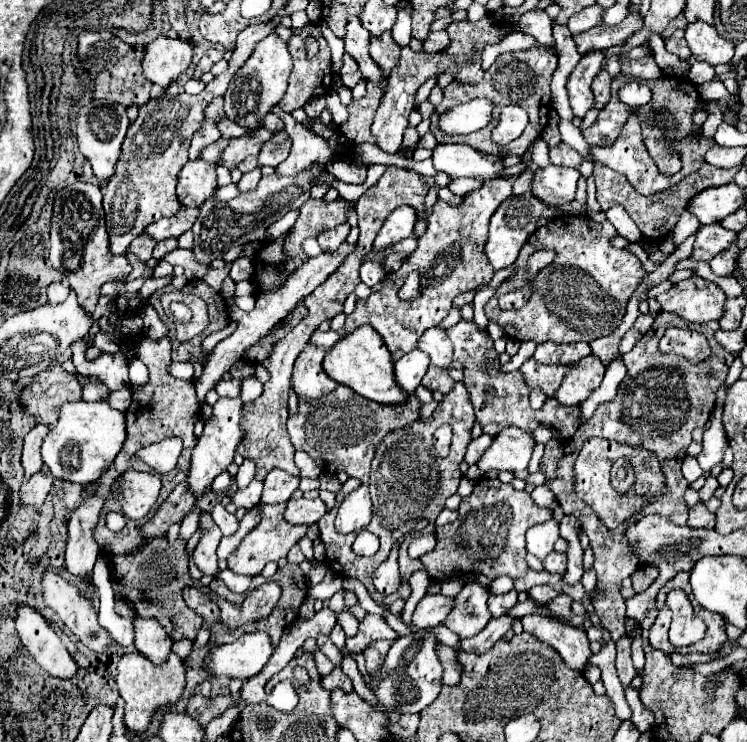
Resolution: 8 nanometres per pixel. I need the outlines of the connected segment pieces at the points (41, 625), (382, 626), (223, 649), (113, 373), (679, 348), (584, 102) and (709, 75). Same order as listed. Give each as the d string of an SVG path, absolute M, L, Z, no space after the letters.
M30 606L18 608L16 628L22 644L34 656L34 660L56 678L74 678L78 664L56 636L52 626Z
M366 614L360 620L358 634L354 638L346 640L346 648L350 652L362 652L374 640L388 640L393 643L396 638L398 638L398 634L380 616Z
M250 632L242 634L232 644L214 648L208 654L206 666L218 686L226 688L232 678L244 682L246 678L256 676L266 666L274 650L276 646L266 632Z
M80 340L80 344L72 344L72 362L76 370L84 376L98 378L104 382L110 390L120 390L124 386L130 386L128 380L128 366L124 354L103 354L103 360L88 361L84 358L88 344Z
M668 328L660 340L660 350L684 356L690 362L702 362L710 354L706 336L688 328Z
M592 50L584 54L578 62L578 66L572 70L566 90L570 96L570 108L576 118L584 118L586 112L592 108L592 80L596 72L602 70L604 54L600 50Z
M690 60L692 66L690 66L690 80L694 84L704 84L708 80L714 78L714 66L706 64L706 62L698 62L698 60Z

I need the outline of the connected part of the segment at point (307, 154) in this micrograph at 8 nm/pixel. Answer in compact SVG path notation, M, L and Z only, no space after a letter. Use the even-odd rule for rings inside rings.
M278 105L274 106L271 112L278 114L284 120L286 132L292 140L290 156L276 168L278 174L296 174L296 172L302 172L308 164L312 164L312 160L326 164L334 156L332 152L328 152L328 144L324 144L324 140L320 140L304 124L298 124L290 114L286 114Z

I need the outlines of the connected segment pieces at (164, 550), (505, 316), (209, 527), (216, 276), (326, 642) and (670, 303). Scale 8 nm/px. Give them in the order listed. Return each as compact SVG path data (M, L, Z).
M154 536L136 554L112 558L110 580L114 586L114 594L120 594L124 600L130 600L140 618L156 618L172 636L172 640L186 638L194 642L198 630L202 628L202 618L196 612L188 610L182 598L184 586L192 582L184 550L186 540L182 538L170 544L166 536Z
M570 214L552 218L544 228L538 228L532 234L532 238L524 244L520 256L530 256L536 250L556 250L558 256L554 264L550 264L548 268L544 268L540 274L534 276L534 294L530 302L520 310L512 310L512 312L500 310L496 298L504 294L504 284L502 284L498 288L498 294L490 300L490 320L498 322L508 338L514 338L520 342L532 340L536 344L542 344L542 342L566 344L566 342L580 342L580 340L592 342L594 338L612 334L620 326L626 314L628 298L646 276L646 270L642 268L642 262L638 260L638 256L626 250L614 248L610 244L612 236L616 236L616 228L608 220L598 224L598 222L592 222L588 216L570 216Z
M204 512L204 520L200 522L200 528L204 530L204 536L200 538L198 546L196 546L196 554L194 554L194 562L196 566L204 572L204 574L214 574L218 570L218 558L216 558L216 548L220 544L222 532L220 528L214 526L212 518L208 512Z
M226 264L226 266L224 266L224 268L220 268L220 270L214 270L214 268L210 268L202 280L204 280L206 284L212 284L212 288L220 290L220 286L222 286L222 280L228 276L228 272L230 272L230 264Z
M318 636L316 638L316 644L318 644L318 648L320 648L320 652L324 652L336 666L340 666L340 662L342 662L342 656L340 656L340 650L330 642L330 638L328 636Z
M692 276L674 284L668 292L658 294L656 300L662 310L676 312L688 322L708 322L722 316L726 294L718 284Z

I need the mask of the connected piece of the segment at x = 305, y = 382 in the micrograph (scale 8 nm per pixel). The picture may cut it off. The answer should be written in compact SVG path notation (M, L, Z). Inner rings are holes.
M308 342L300 352L300 356L296 358L292 386L300 398L316 400L318 396L326 396L338 386L322 368L324 356L326 356L326 348Z

